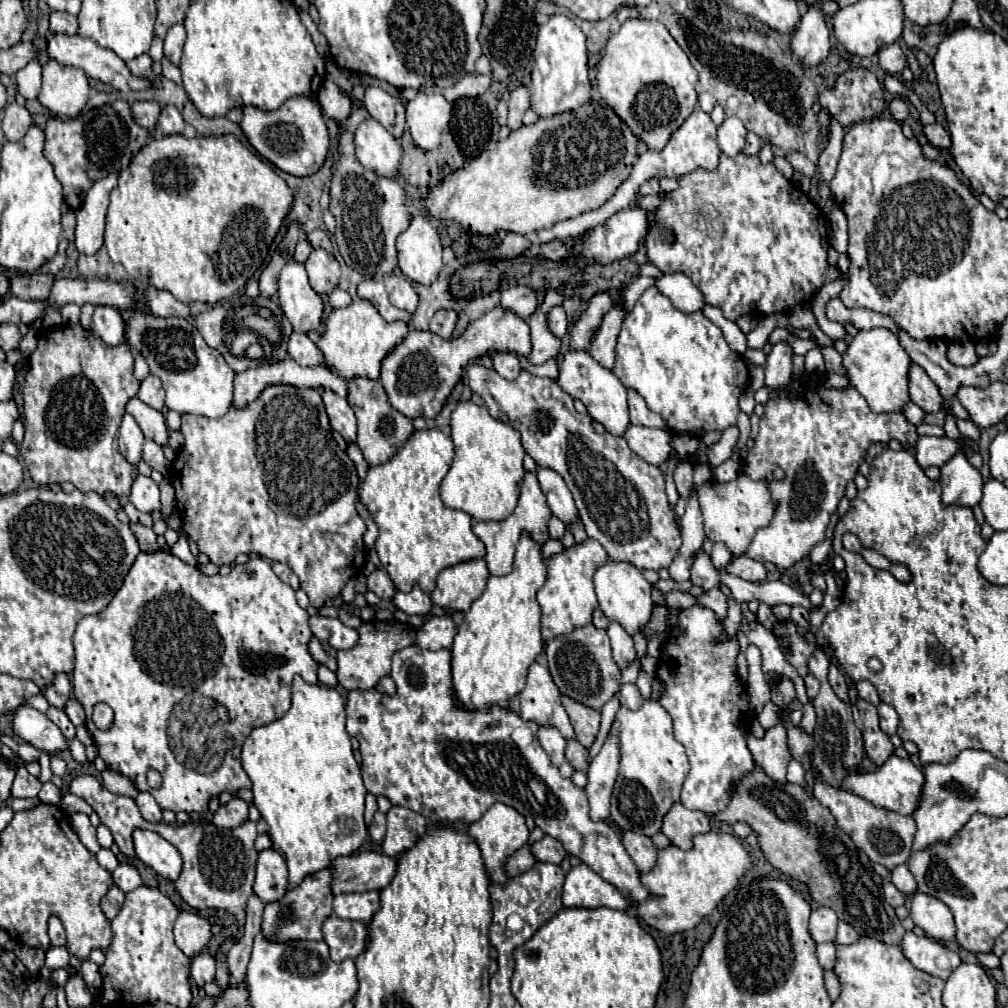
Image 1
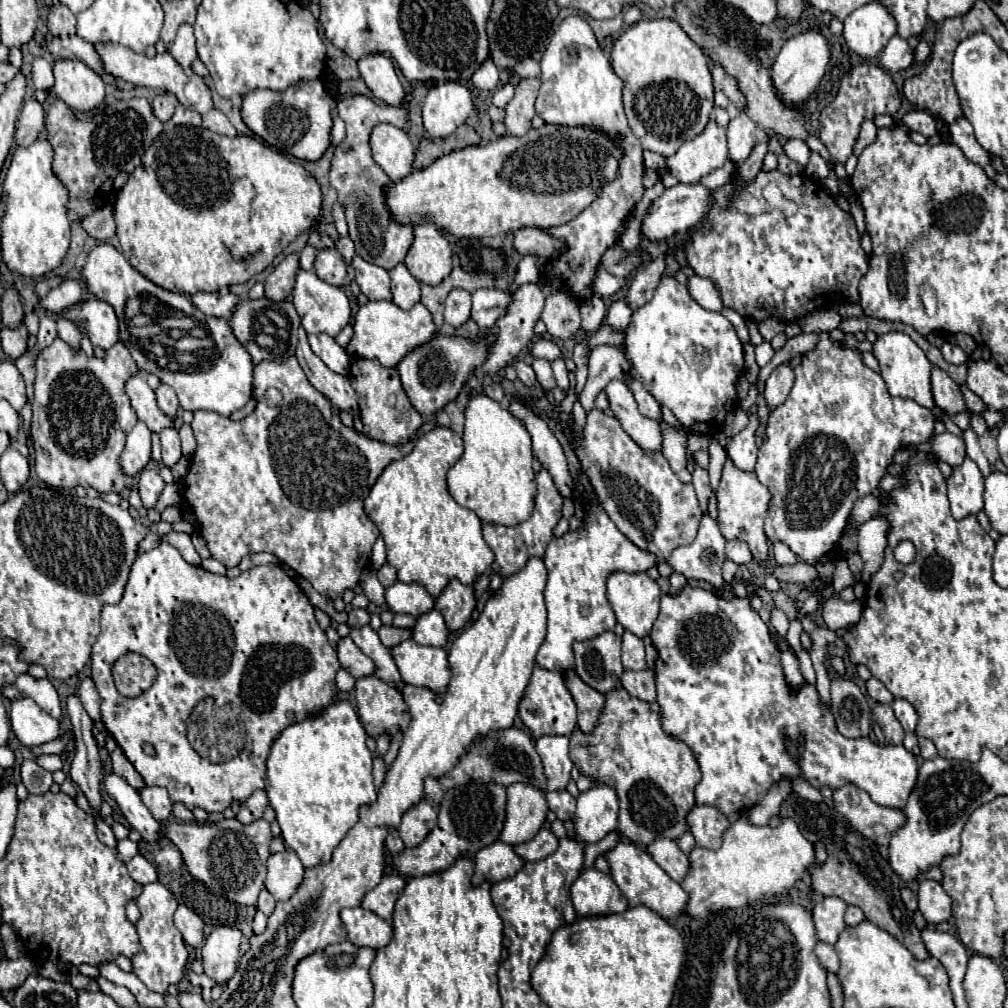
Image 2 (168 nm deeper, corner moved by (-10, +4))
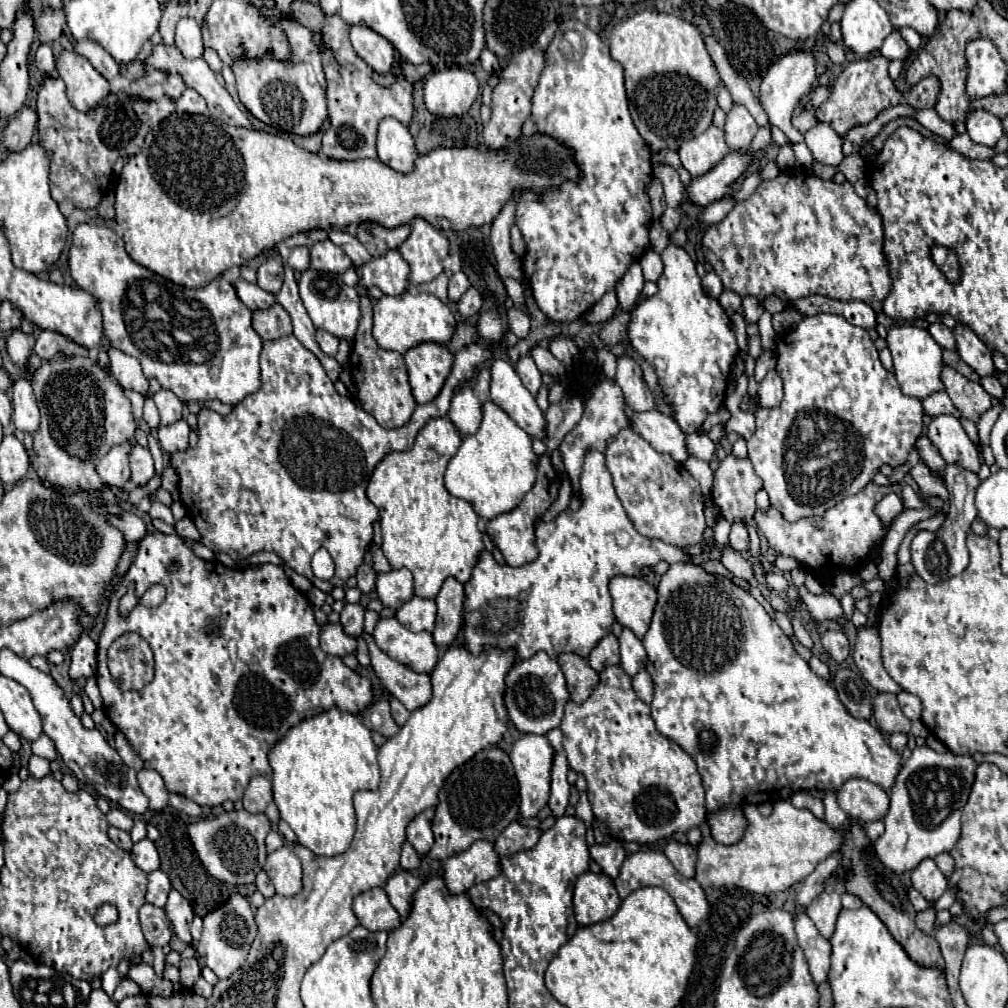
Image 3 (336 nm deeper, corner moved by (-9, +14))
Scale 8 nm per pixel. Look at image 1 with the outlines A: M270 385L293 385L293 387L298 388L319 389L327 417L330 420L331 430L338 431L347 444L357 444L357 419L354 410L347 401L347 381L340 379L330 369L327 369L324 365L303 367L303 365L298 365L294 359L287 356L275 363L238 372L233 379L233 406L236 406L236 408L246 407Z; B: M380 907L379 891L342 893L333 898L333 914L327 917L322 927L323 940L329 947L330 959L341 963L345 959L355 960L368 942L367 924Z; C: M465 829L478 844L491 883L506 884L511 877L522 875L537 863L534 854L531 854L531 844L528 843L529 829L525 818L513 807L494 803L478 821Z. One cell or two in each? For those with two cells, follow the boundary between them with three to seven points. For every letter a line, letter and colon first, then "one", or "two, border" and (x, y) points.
A: two, border (318, 388), (331, 389), (346, 399)
B: two, border (332, 914), (349, 920), (359, 920), (366, 924)
C: two, border (527, 843), (520, 846), (503, 862), (503, 868), (510, 877)

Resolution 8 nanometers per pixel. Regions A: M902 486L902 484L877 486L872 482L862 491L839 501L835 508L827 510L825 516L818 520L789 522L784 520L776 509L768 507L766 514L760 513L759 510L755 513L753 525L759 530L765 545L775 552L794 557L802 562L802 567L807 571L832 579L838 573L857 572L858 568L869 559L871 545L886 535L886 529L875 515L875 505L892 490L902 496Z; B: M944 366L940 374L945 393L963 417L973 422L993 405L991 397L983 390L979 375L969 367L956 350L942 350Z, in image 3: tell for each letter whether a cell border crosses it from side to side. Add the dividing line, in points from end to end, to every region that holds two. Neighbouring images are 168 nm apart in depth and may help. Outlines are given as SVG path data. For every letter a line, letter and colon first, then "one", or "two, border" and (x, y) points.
A: one
B: two, border (944, 364), (948, 364), (970, 380), (977, 382)

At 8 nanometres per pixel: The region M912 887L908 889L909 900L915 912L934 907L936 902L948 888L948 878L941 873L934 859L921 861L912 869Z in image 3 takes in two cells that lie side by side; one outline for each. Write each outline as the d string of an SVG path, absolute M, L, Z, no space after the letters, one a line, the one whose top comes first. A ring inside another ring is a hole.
M934 859L921 861L915 869L912 869L910 880L913 888L929 902L936 902L948 888L948 878L941 873Z
M913 886L908 889L908 896L913 908L915 908L915 912L923 911L929 907L934 907L934 902L927 901L927 899L925 899L917 889L913 888Z

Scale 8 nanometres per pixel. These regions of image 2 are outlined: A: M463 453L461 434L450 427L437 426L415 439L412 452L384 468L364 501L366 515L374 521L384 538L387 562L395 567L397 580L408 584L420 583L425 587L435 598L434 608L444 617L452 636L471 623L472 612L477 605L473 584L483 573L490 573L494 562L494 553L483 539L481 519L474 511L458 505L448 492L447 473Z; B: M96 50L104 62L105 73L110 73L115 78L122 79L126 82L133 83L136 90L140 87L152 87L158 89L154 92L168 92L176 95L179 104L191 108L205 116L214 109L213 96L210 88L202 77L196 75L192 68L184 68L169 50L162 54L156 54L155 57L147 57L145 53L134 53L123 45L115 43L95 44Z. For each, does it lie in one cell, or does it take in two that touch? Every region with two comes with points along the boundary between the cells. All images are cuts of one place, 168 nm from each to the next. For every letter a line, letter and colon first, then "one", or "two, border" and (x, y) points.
A: two, border (472, 586), (470, 584), (463, 584), (457, 578), (453, 578), (435, 598)
B: one

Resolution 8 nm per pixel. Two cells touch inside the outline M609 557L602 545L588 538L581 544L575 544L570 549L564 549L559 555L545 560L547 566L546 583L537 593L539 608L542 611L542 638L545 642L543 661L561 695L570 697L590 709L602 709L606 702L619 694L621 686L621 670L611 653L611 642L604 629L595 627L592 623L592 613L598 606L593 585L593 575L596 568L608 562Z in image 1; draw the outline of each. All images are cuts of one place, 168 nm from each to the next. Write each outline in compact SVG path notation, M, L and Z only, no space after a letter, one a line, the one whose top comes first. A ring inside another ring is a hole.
M590 538L545 560L546 583L543 583L542 589L537 593L539 608L542 611L543 642L549 642L557 635L571 633L573 629L593 623L592 613L599 607L593 585L593 575L596 568L601 567L608 560L608 554L602 545Z
M593 624L578 627L571 633L557 635L545 642L543 661L561 695L590 709L602 709L606 702L619 694L621 670L614 662L610 639L604 629L597 629Z

